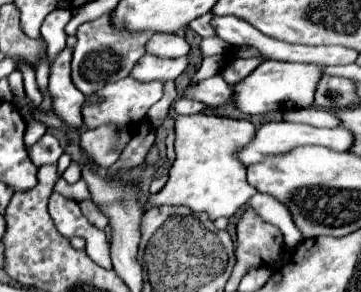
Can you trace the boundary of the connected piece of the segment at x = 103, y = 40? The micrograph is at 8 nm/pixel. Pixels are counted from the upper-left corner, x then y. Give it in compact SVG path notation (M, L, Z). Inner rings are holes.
M101 16L93 22L85 22L77 28L77 46L73 50L71 62L71 78L75 88L81 90L85 96L99 90L99 86L107 82L117 82L129 76L131 66L145 54L143 46L151 34L147 32L119 32L109 24L109 16Z

